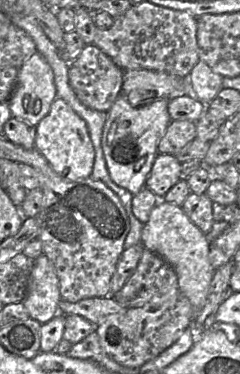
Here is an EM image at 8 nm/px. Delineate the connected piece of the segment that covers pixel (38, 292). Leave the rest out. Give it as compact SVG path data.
M46 254L35 258L30 275L28 292L23 300L30 317L44 324L59 313L61 300L59 278Z

